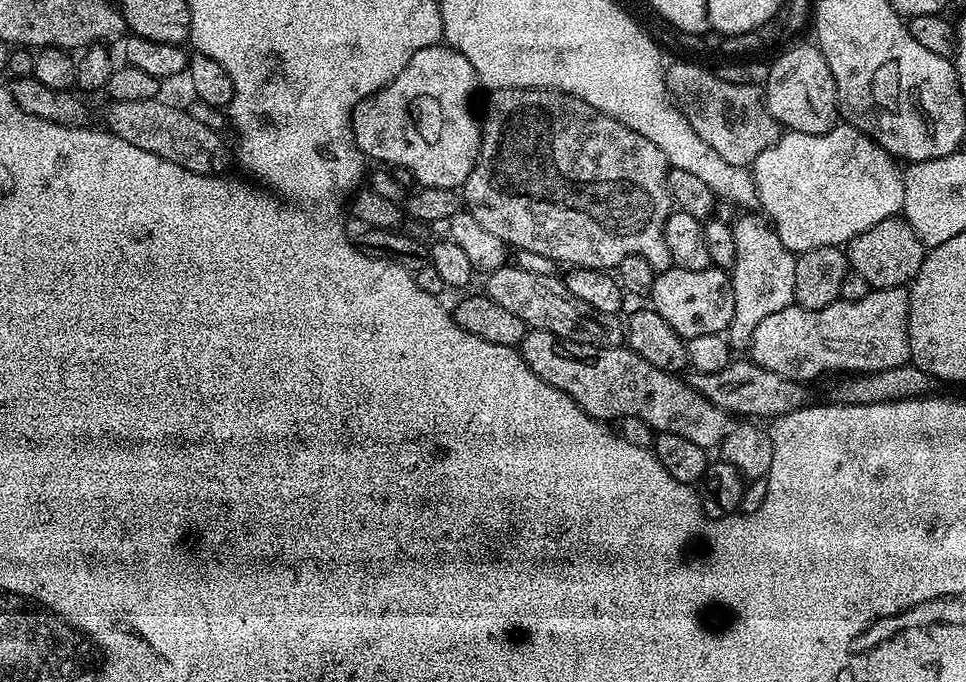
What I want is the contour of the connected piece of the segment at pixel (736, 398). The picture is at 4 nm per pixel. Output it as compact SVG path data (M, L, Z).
M733 359L731 364L714 374L689 371L686 376L687 382L695 392L702 394L702 398L706 398L723 412L733 417L740 416L736 418L755 418L760 422L768 422L809 403L808 392L804 389L807 387L801 381L782 378L782 374L774 374L774 370L766 370L753 364L751 359L743 359Z

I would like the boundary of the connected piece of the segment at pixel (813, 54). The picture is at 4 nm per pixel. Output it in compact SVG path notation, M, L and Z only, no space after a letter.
M815 43L785 47L768 72L768 81L762 84L764 104L780 123L781 129L802 134L826 134L838 123L836 83L830 66Z

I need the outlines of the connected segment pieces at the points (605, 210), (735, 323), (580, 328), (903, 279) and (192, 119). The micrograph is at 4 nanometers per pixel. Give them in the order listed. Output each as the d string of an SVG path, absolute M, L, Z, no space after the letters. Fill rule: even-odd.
M498 88L487 93L488 105L482 112L482 131L480 133L480 153L476 159L474 170L466 178L462 186L463 207L482 226L482 230L490 230L494 238L502 238L509 249L542 254L542 258L550 258L557 265L568 264L572 268L595 268L597 270L614 270L622 262L622 258L641 256L650 262L650 266L658 274L670 270L674 265L670 258L670 250L666 250L664 227L668 216L674 211L672 195L668 189L668 169L670 167L666 154L650 142L650 138L642 138L630 126L623 125L582 102L569 92L558 92L551 88Z
M744 210L733 221L734 266L730 269L734 290L734 318L730 322L726 339L733 349L747 349L755 328L770 314L793 307L794 266L796 256L782 246L775 228L759 211Z
M505 266L487 273L486 280L487 296L498 302L498 306L510 310L510 314L518 314L529 329L552 332L564 340L573 340L575 344L593 344L599 348L618 348L625 343L621 317L594 310L594 306L582 302L582 298L574 298L559 275L530 274L528 270Z
M894 215L878 222L878 226L870 226L870 230L848 241L846 255L849 269L862 274L869 289L903 288L911 285L913 278L918 274L926 249L918 234L914 234L914 230L908 225L908 221Z
M160 98L146 102L111 101L107 105L107 131L121 136L130 146L138 146L138 150L150 150L150 154L158 154L158 158L166 158L166 162L174 162L194 174L215 176L223 173L228 164L228 148L223 138L206 121L162 101Z

